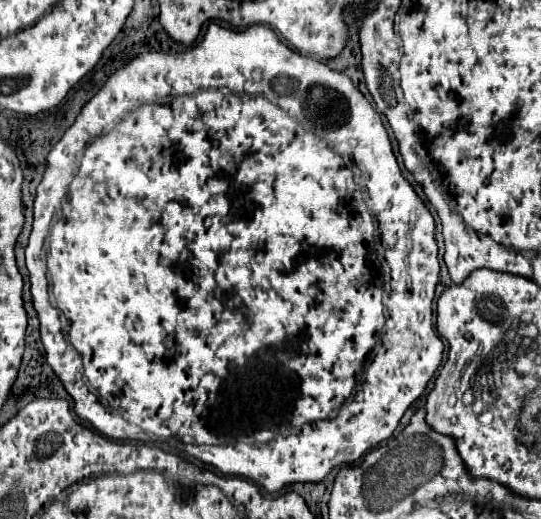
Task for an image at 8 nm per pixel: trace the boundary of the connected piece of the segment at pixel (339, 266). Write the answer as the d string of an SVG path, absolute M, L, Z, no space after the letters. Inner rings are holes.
M211 23L203 41L191 49L183 53L141 53L123 69L113 73L103 89L81 109L75 123L65 131L61 141L47 157L47 169L37 187L35 221L25 257L33 305L41 321L41 341L47 351L47 363L63 381L67 393L75 399L75 411L83 421L89 421L109 439L149 443L153 441L153 435L161 437L163 441L179 437L179 447L183 447L181 451L187 451L195 459L217 467L223 475L251 479L269 493L279 491L289 483L319 483L335 465L349 465L361 459L381 441L389 439L403 413L425 391L429 379L441 363L443 343L431 323L431 303L439 283L435 221L425 203L417 197L411 183L403 177L381 115L371 107L371 103L347 75L329 69L325 63L315 61L313 57L303 57L289 49L277 39L273 29L265 25L253 25L243 31L235 31ZM341 155L349 157L361 169L363 185L371 189L369 209L379 217L379 237L381 245L385 247L385 261L391 267L390 291L385 305L383 289L377 285L373 267L373 217L363 203L363 193L355 185L353 173L343 163ZM62 318L69 319L71 323L67 333L62 329Z

